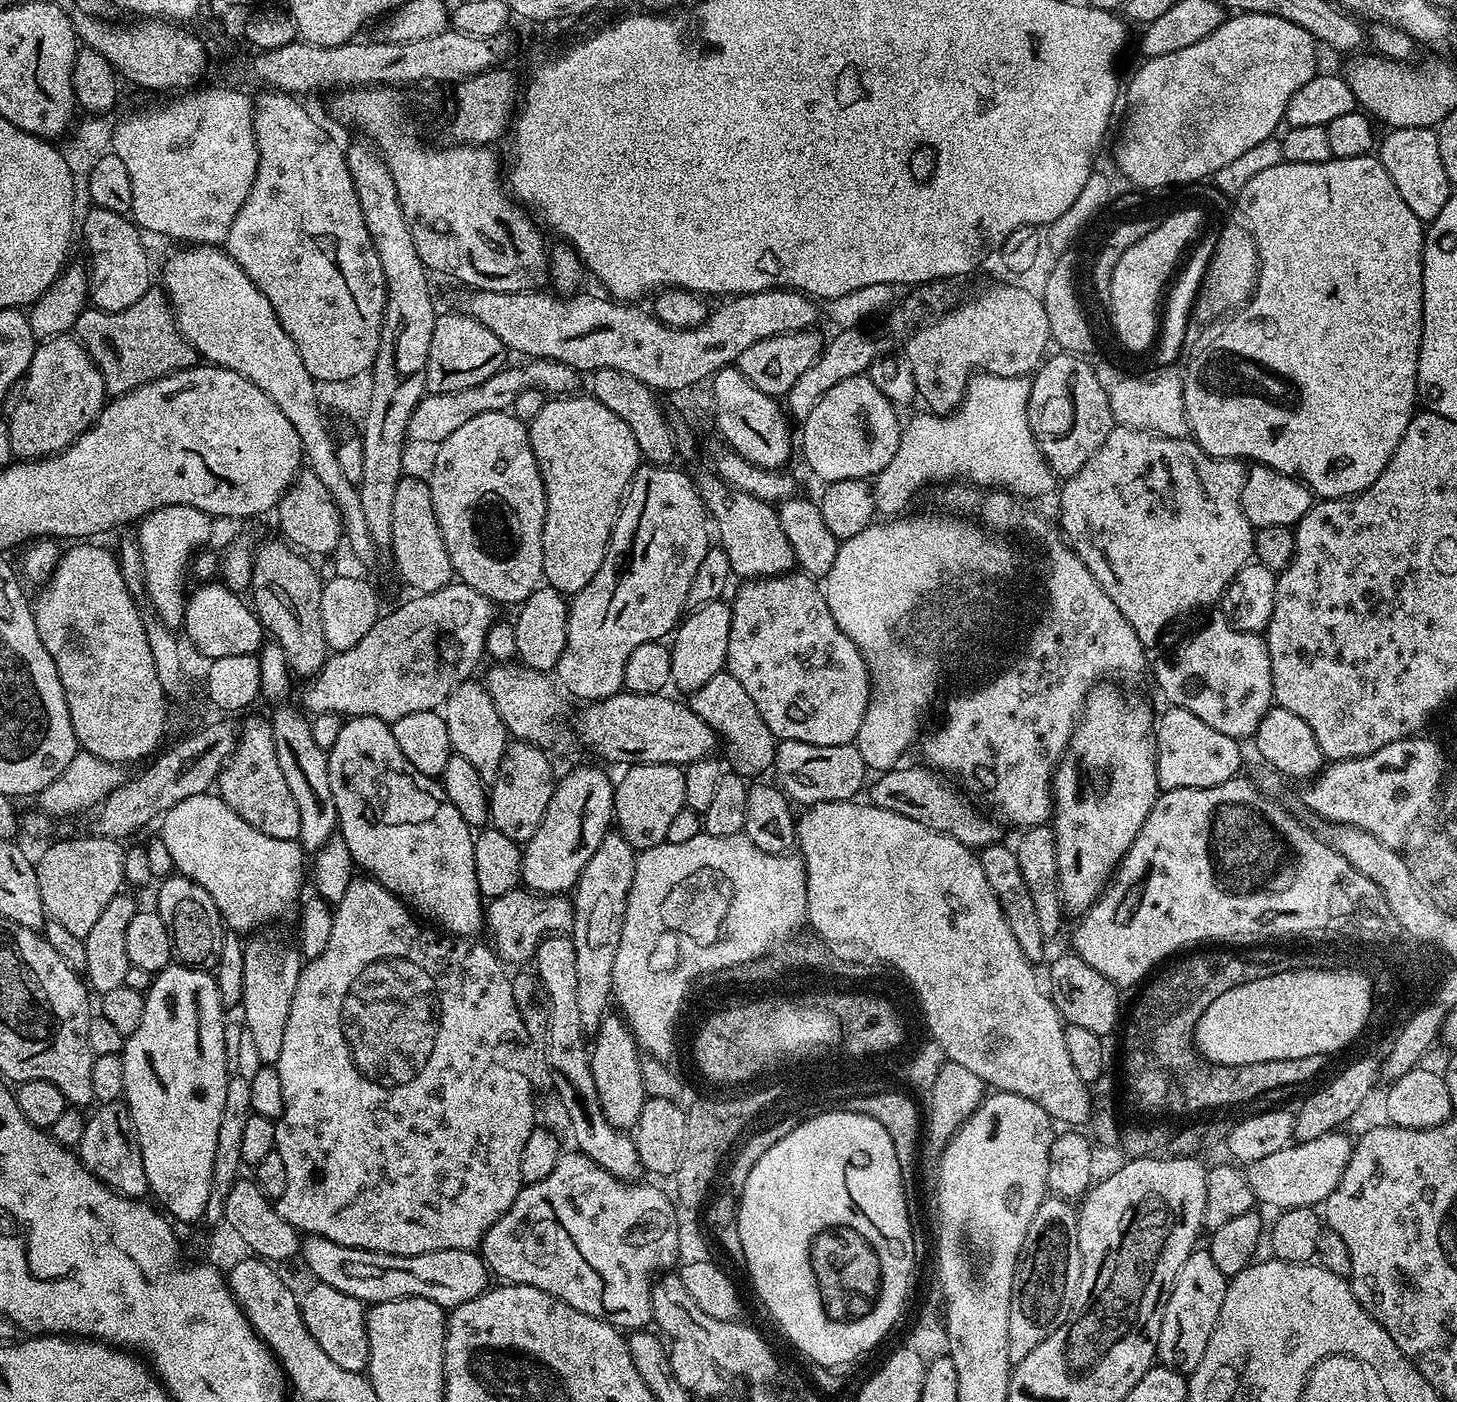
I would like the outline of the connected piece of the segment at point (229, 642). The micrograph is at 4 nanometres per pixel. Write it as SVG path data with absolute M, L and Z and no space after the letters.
M204 582L196 593L187 597L184 606L183 635L211 662L218 658L230 658L230 654L257 655L266 643L266 631L259 618L247 603L245 605L235 591L220 582Z

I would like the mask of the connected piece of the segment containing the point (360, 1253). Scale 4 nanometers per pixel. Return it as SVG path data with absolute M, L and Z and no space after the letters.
M305 1235L300 1256L319 1283L334 1286L334 1290L342 1290L342 1294L350 1294L350 1298L358 1298L368 1306L421 1296L442 1309L451 1310L470 1298L478 1298L490 1286L488 1266L472 1250L434 1250L403 1256L351 1248L330 1242L330 1238Z

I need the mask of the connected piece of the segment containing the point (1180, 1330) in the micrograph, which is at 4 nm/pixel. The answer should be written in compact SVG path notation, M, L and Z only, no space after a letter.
M1207 1250L1194 1251L1190 1258L1186 1258L1186 1262L1182 1262L1182 1270L1178 1270L1178 1278L1174 1278L1174 1286L1164 1304L1162 1330L1158 1330L1156 1360L1163 1367L1190 1374L1198 1362L1202 1362L1202 1354L1206 1354L1206 1342L1210 1342L1210 1334L1214 1334L1214 1326L1226 1298L1228 1281L1229 1277L1218 1270Z

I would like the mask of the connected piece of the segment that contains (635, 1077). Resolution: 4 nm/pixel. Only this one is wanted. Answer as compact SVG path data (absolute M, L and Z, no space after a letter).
M620 1014L605 1016L602 1026L594 1036L594 1043L590 1048L590 1059L602 1114L606 1114L606 1120L610 1122L612 1128L635 1129L638 1114L642 1114L642 1106L646 1099L642 1082L642 1052L636 1037L632 1035L628 1021Z

